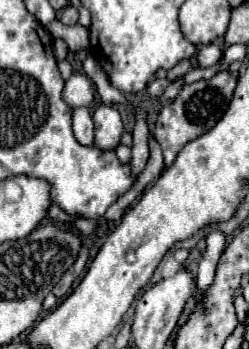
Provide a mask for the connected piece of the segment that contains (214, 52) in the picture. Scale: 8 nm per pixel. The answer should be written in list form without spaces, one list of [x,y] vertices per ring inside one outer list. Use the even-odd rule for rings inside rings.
[[[206,44],[202,48],[198,48],[196,52],[196,66],[202,66],[202,68],[208,68],[212,64],[216,64],[222,56],[222,50],[216,46],[216,44]]]

